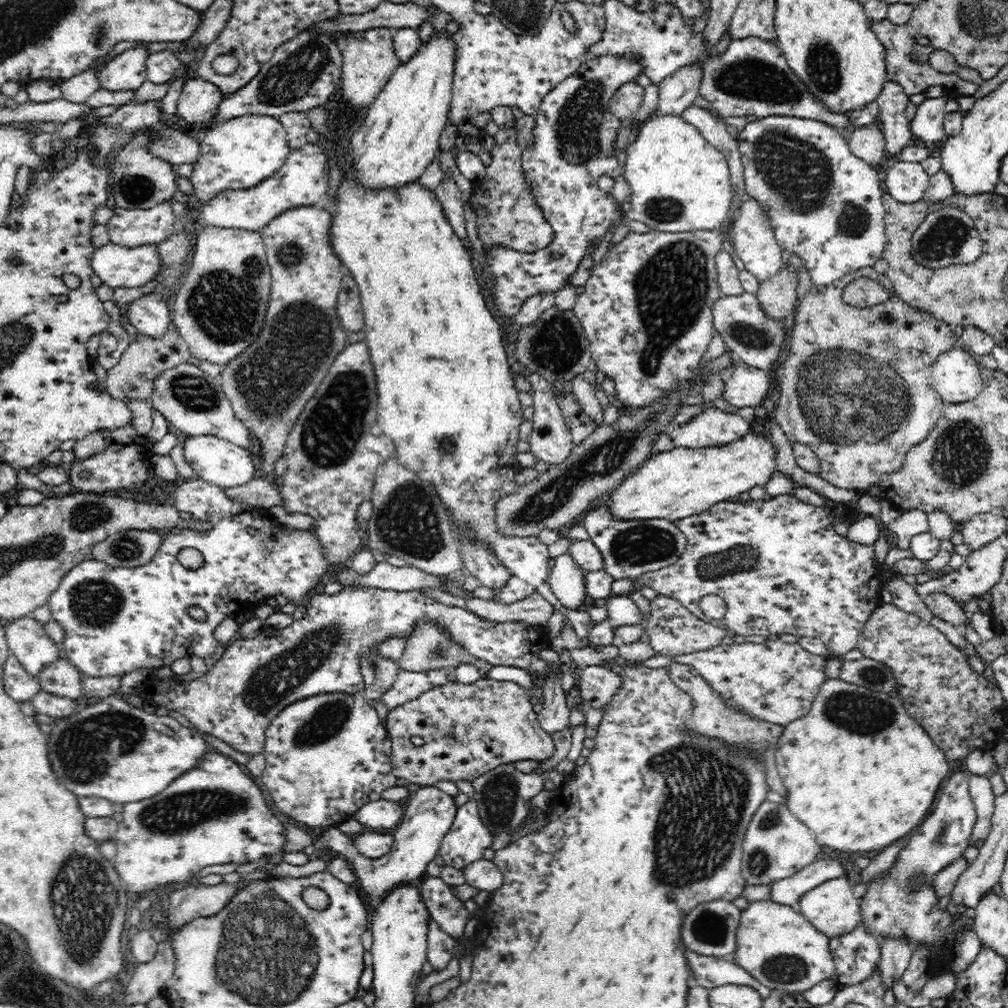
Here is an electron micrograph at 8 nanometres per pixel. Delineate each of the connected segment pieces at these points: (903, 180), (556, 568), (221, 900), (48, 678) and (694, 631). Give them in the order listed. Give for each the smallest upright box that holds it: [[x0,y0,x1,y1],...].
[[884,162,930,203],[547,551,586,610],[169,881,239,928],[37,659,83,701],[644,594,726,657]]

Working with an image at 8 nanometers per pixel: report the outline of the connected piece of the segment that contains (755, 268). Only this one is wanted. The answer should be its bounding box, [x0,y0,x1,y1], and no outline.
[730,198,782,283]

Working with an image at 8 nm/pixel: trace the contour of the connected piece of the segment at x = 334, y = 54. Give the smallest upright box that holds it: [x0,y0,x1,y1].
[204,24,343,131]

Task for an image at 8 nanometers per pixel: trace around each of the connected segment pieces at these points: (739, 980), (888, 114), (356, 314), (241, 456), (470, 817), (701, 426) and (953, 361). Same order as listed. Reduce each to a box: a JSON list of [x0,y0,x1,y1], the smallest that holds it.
[[685,950,771,999],[876,81,914,158],[338,274,365,334],[183,436,256,488],[438,799,493,870],[669,406,751,448],[930,344,983,405]]

